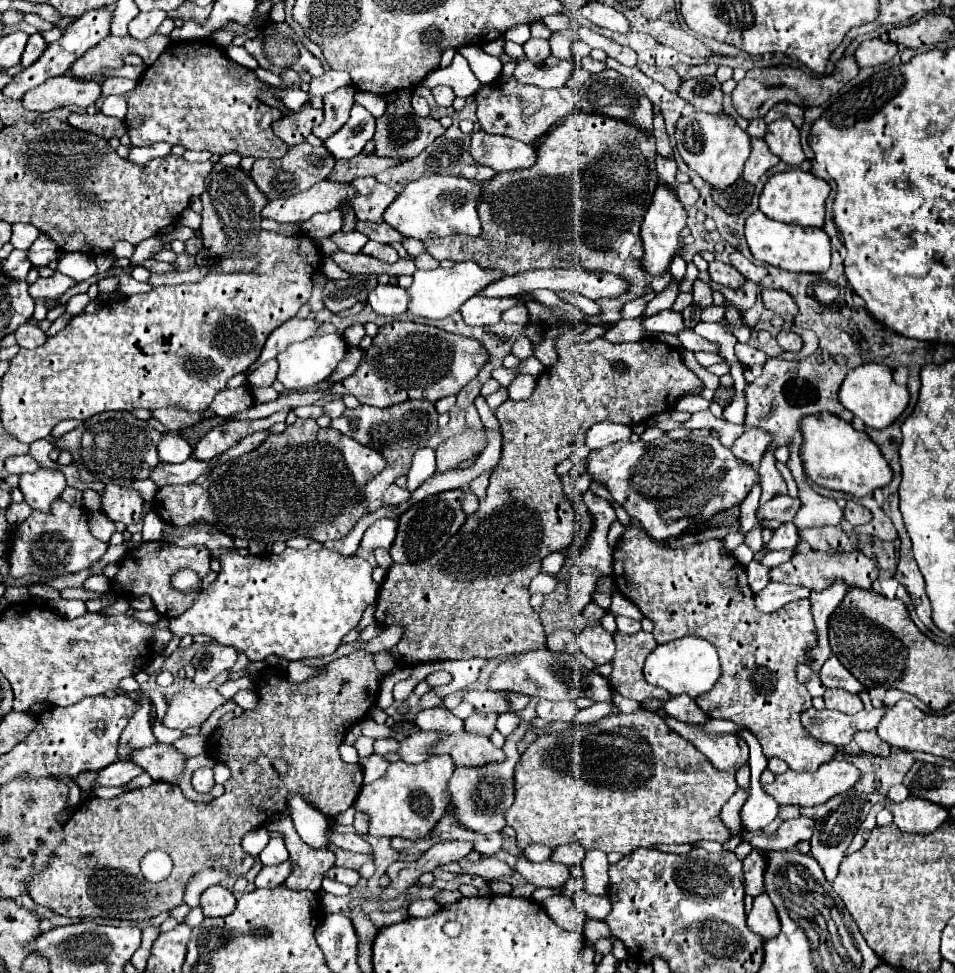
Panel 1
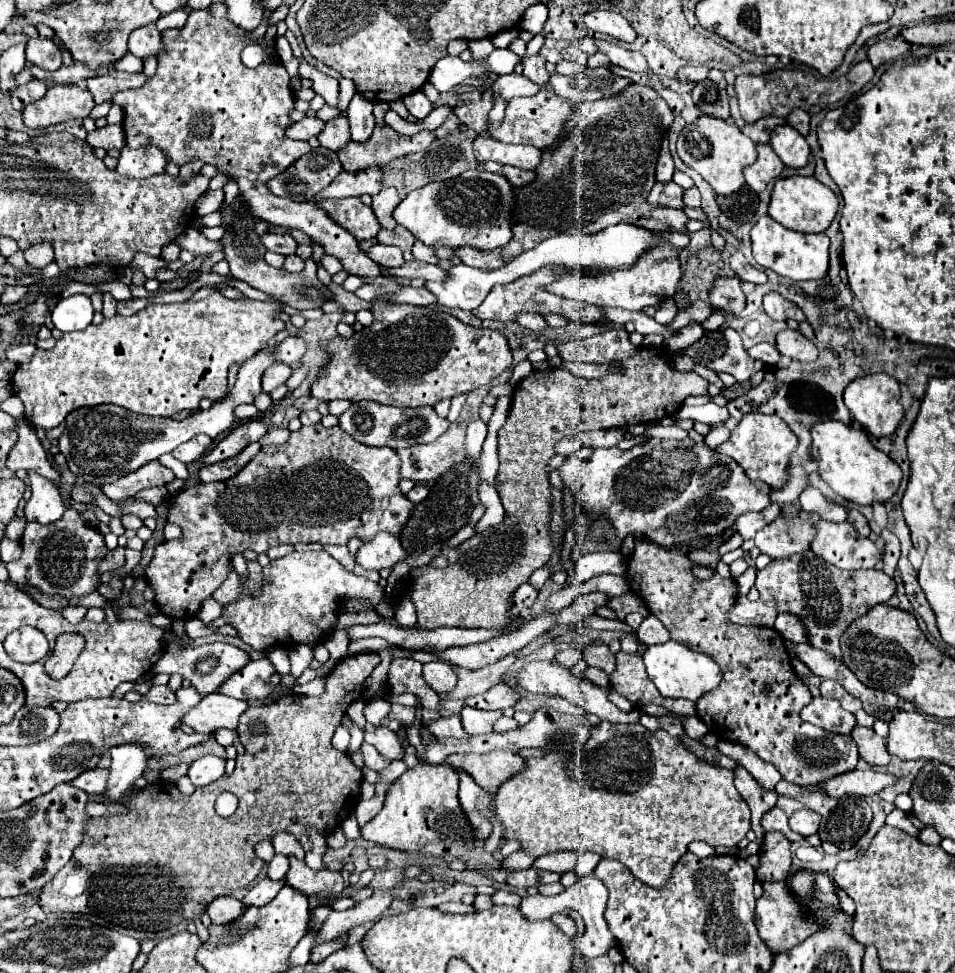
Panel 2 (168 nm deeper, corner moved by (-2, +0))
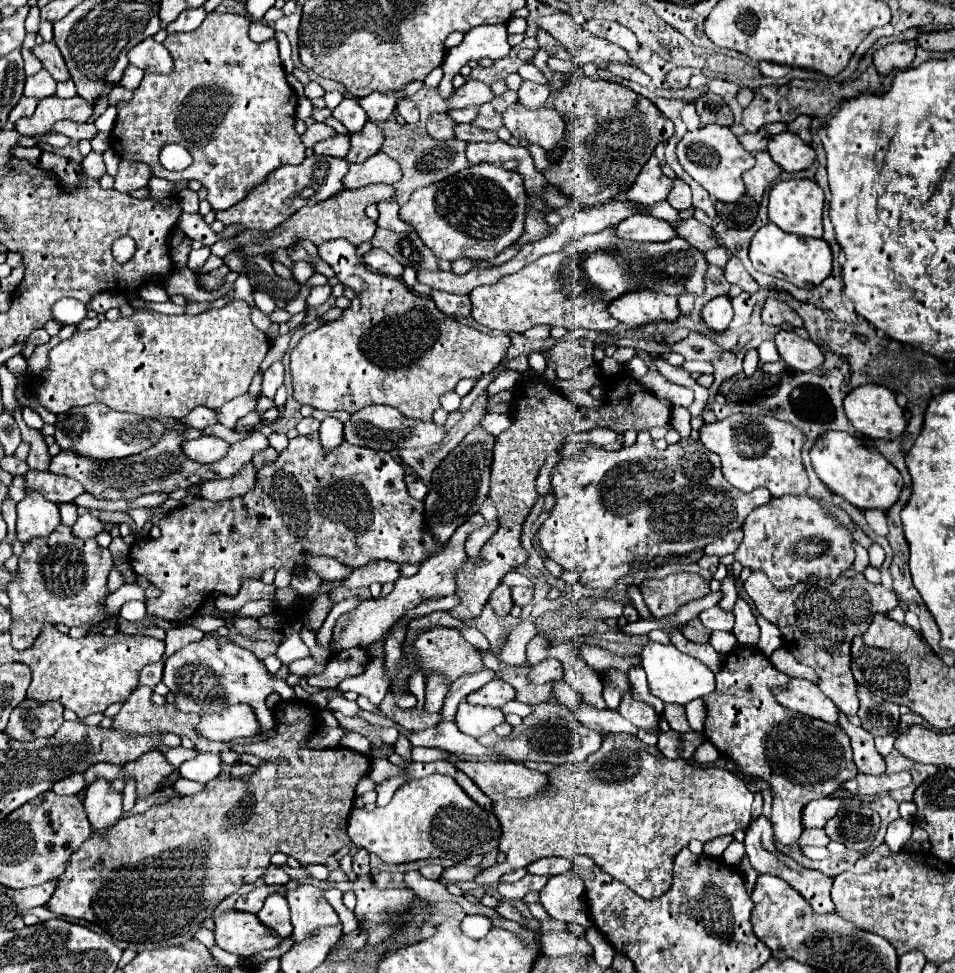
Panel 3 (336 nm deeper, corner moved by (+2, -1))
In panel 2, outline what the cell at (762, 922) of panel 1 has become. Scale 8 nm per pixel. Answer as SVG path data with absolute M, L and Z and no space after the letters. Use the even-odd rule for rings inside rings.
M766 881L766 883L762 883L762 887L764 887L764 893L756 901L754 923L756 923L760 939L766 943L766 947L774 955L792 949L792 945L798 945L800 941L804 941L806 937L810 937L818 931L828 929L828 919L818 917L810 907L808 907L808 913L806 913L806 909L800 905L796 895L792 895L786 881Z

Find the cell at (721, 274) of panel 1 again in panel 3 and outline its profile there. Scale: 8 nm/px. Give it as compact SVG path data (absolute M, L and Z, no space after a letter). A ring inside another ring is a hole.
M720 294L716 298L712 298L704 308L702 308L702 318L704 322L716 330L716 332L724 332L732 320L732 302L728 298L728 294Z

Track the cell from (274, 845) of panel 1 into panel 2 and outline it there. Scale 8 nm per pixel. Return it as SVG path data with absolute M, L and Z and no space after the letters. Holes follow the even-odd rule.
M274 855L274 859L268 863L268 877L274 879L274 881L280 881L286 877L290 869L290 863L288 863L288 857L284 855Z

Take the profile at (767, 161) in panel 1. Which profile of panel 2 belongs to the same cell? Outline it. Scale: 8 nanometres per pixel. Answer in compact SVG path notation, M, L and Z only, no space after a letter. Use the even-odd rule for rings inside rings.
M758 145L758 159L754 165L744 169L744 177L746 177L746 185L760 193L766 189L766 185L774 179L780 177L784 169L784 163L778 159L778 155L772 151L772 147L766 145Z

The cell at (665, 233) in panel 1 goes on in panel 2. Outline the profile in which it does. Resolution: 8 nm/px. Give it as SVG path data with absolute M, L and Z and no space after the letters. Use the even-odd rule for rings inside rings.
M662 247L660 251L650 251L648 255L644 255L644 259L630 269L606 271L604 275L598 275L598 277L566 275L558 283L548 285L548 291L554 291L560 297L586 301L598 307L620 307L628 311L642 311L644 307L650 307L650 305L656 307L662 299L672 297L676 293L678 281L682 277L678 255L680 251L676 247Z

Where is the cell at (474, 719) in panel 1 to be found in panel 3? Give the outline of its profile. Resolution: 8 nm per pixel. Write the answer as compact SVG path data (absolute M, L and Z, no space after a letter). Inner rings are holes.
M466 700L460 702L458 712L456 712L456 726L472 736L472 738L480 738L488 732L492 732L492 728L500 722L504 722L504 714L500 708L484 708L484 706L472 706Z

